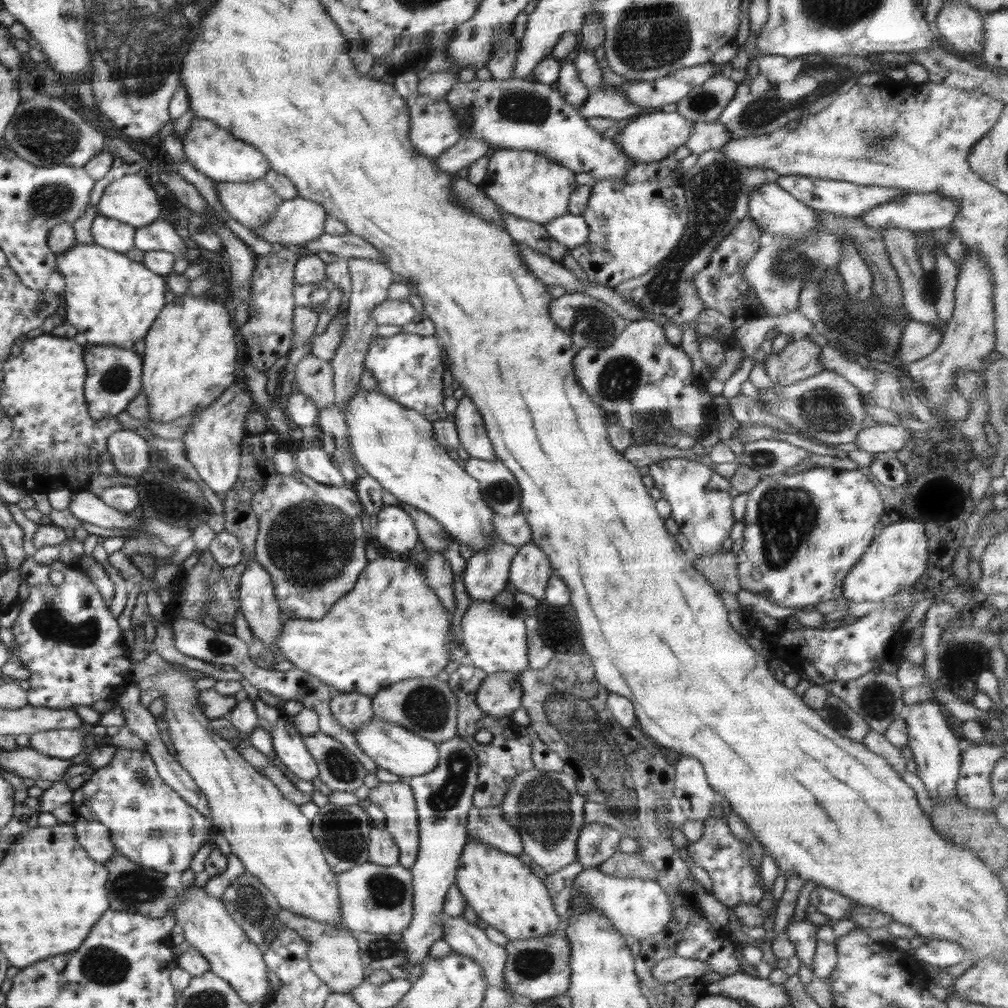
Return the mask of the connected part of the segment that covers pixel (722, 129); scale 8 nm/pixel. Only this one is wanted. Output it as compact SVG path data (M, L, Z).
M720 121L698 122L694 124L694 131L686 142L686 147L694 154L720 149L724 144L733 140L733 135L726 129L726 125Z

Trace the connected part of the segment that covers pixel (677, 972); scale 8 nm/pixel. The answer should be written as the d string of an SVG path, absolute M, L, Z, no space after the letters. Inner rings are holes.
M674 956L666 960L658 962L652 968L652 978L658 982L674 982L678 978L684 977L708 977L708 968L705 963L700 963L698 960L689 960Z

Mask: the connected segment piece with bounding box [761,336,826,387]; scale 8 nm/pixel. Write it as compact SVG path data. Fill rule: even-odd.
M794 337L796 340L788 343L780 354L772 352L762 364L773 385L789 386L815 376L824 369L819 362L821 347L806 337Z

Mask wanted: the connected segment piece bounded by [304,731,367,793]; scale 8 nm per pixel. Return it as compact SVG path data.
M316 732L310 736L304 736L304 744L308 752L314 757L318 766L318 778L328 786L332 791L340 790L340 792L354 793L357 788L363 785L366 778L367 770L364 765L356 759L356 755L352 754L339 740L325 732Z

